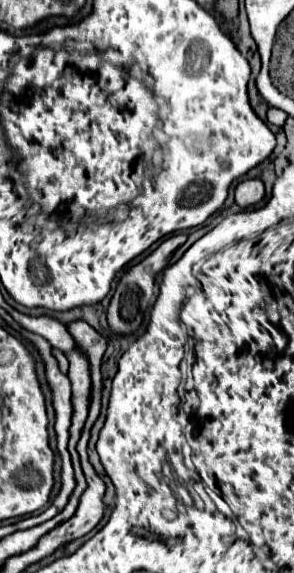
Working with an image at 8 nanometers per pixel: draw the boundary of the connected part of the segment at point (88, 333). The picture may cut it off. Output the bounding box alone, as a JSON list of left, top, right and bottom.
[67,321,105,427]

